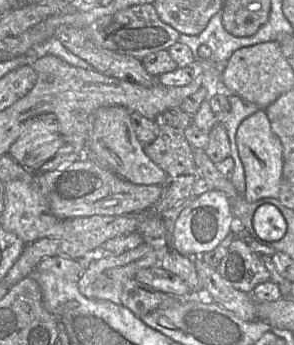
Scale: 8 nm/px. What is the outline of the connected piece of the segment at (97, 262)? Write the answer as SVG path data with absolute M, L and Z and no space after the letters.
M146 243L120 255L108 255L92 260L78 280L82 295L89 299L108 300L121 304L124 284L142 268L158 265L153 247Z

